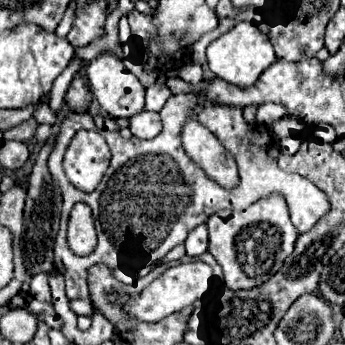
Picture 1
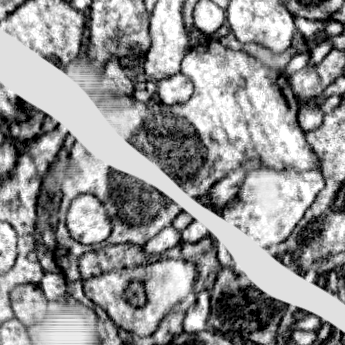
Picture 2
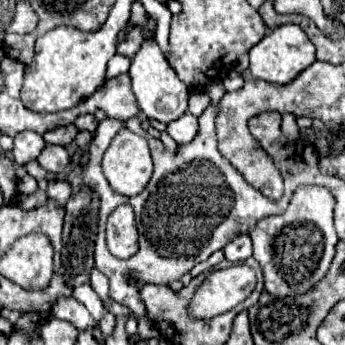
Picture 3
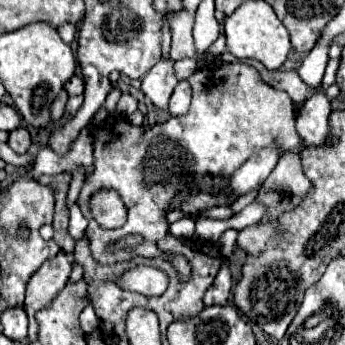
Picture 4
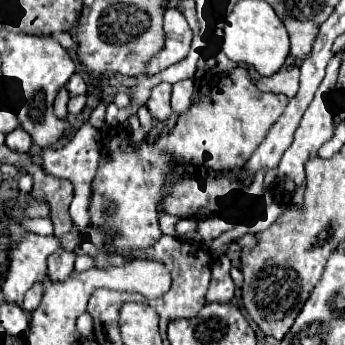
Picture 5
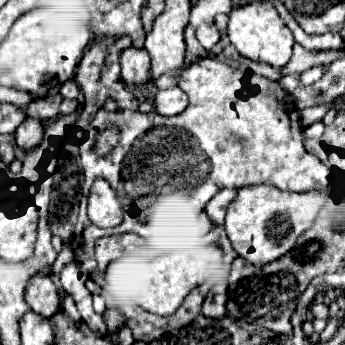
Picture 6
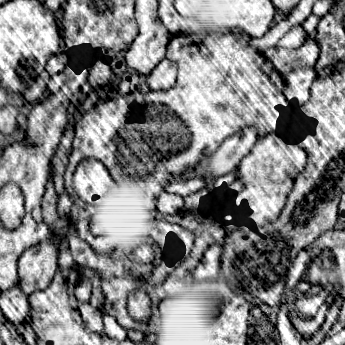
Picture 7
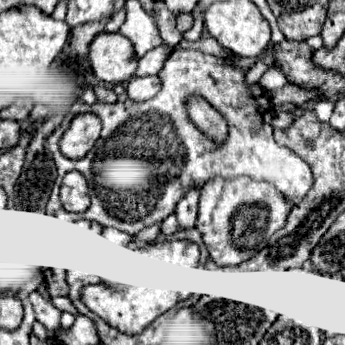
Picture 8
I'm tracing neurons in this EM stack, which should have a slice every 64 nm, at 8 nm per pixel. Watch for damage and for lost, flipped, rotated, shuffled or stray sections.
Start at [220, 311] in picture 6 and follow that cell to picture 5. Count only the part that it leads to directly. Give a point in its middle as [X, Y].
[221, 291]

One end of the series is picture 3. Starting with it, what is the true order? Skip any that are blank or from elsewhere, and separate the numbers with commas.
3, 1, 8, 6, 2, 7, 4, 5

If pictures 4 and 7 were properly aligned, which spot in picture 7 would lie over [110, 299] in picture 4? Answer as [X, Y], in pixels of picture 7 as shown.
[102, 275]

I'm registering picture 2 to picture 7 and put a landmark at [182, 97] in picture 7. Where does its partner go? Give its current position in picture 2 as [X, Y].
[197, 111]

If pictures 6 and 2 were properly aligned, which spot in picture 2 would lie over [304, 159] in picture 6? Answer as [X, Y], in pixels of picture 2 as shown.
[303, 148]

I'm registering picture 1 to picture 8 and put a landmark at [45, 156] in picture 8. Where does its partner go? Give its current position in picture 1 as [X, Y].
[53, 182]

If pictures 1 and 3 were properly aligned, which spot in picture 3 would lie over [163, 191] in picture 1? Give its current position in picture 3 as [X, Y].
[205, 195]

